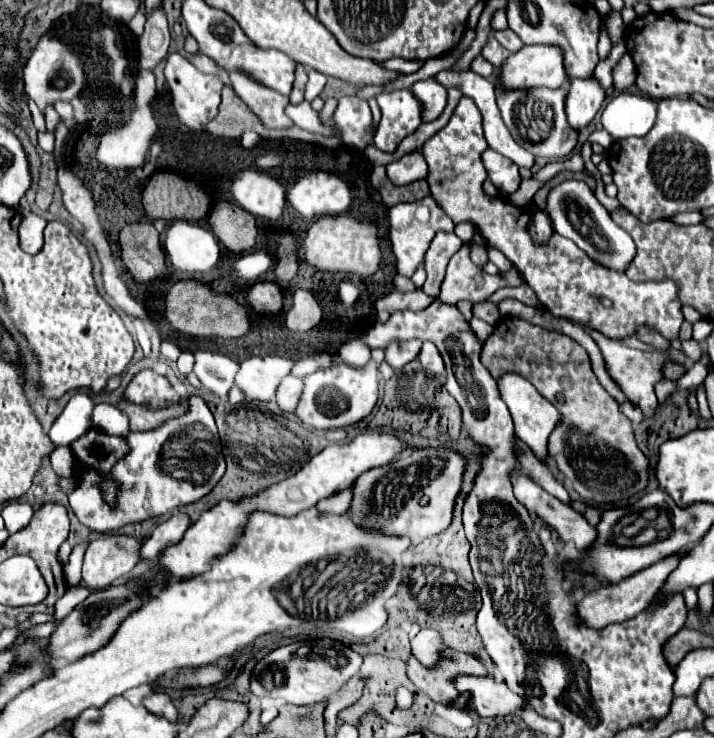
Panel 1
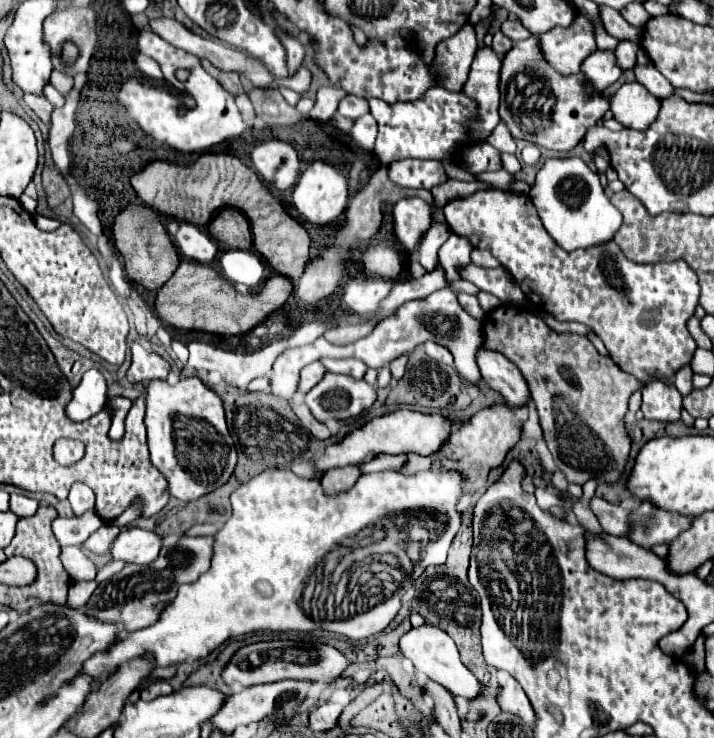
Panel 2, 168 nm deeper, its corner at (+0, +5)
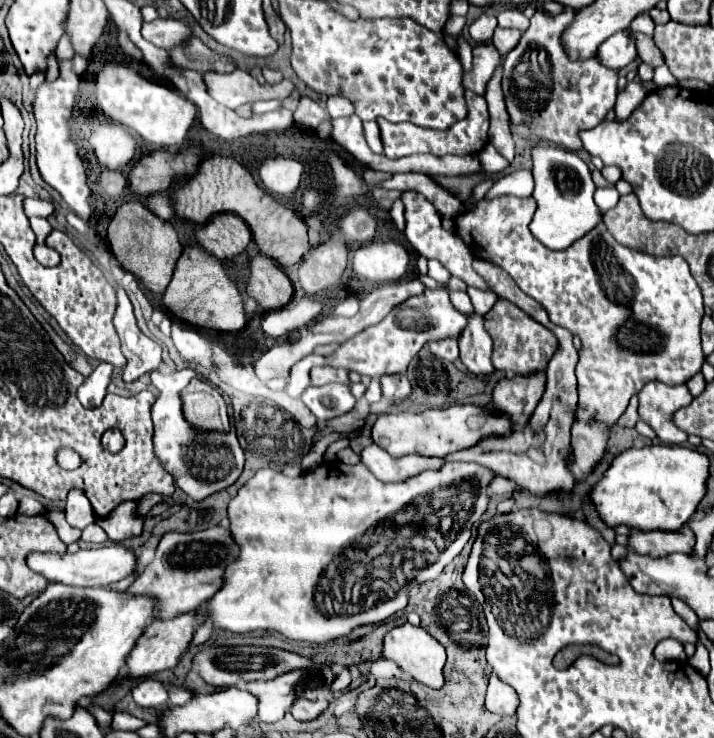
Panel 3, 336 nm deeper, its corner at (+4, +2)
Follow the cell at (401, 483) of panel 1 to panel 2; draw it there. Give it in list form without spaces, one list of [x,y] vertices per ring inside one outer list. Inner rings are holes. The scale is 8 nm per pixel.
[[[496,403],[488,409],[478,411],[468,423],[460,423],[456,431],[452,431],[450,439],[444,443],[444,447],[428,457],[410,453],[408,455],[408,465],[404,467],[402,473],[416,473],[424,469],[438,469],[440,465],[444,469],[458,469],[468,475],[470,481],[476,481],[478,477],[486,477],[492,467],[498,467],[506,453],[518,443],[522,425],[528,417],[528,407],[510,407],[508,403]]]

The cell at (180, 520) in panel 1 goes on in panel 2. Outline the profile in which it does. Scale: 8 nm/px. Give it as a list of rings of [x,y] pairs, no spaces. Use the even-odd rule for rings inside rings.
[[[130,527],[118,535],[112,547],[112,561],[146,565],[158,557],[162,547],[162,537],[154,531],[144,531],[138,527]]]

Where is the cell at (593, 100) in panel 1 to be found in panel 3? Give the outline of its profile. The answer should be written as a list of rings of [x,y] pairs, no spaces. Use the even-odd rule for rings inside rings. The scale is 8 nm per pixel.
[[[628,30],[618,32],[610,36],[596,52],[596,58],[600,60],[602,66],[610,70],[622,70],[636,58],[636,48],[634,42],[628,36]]]

